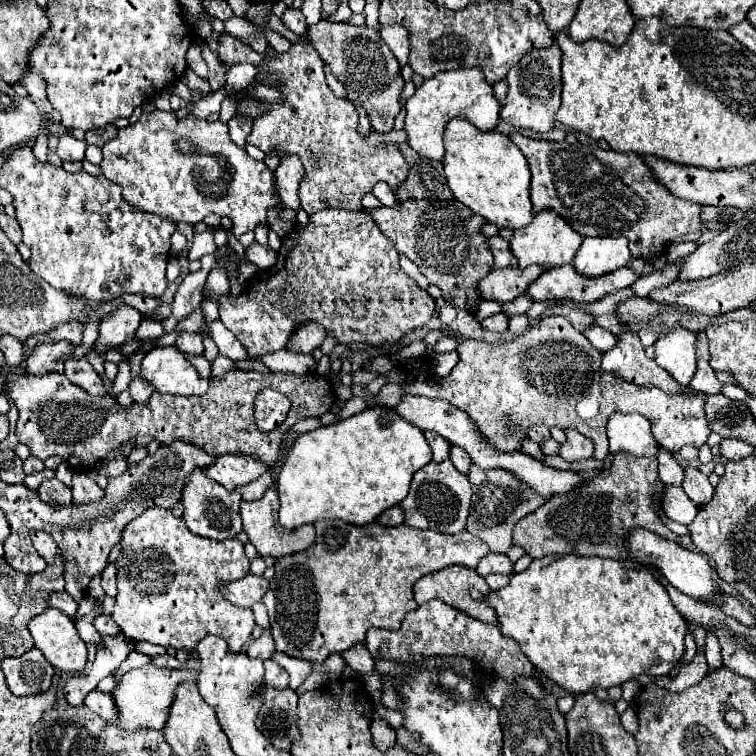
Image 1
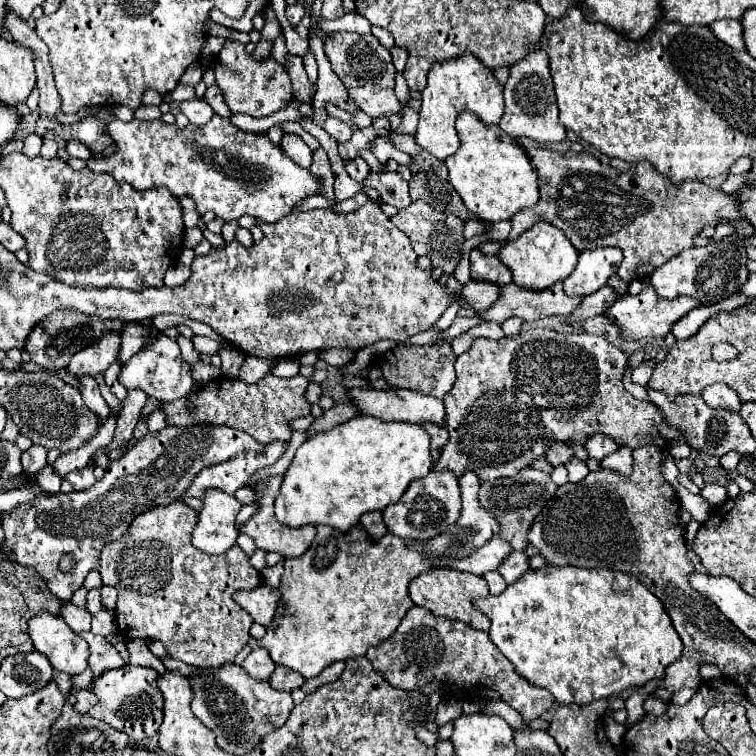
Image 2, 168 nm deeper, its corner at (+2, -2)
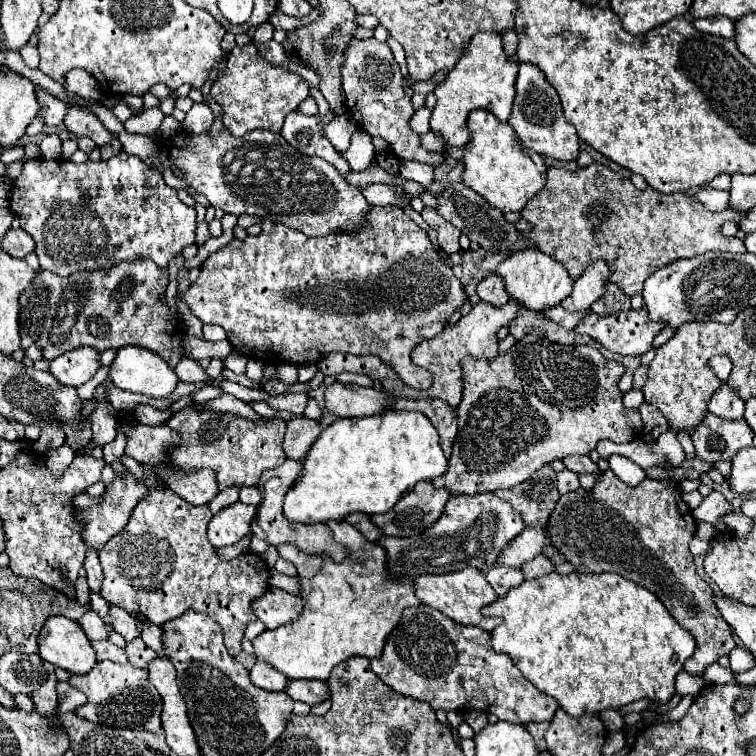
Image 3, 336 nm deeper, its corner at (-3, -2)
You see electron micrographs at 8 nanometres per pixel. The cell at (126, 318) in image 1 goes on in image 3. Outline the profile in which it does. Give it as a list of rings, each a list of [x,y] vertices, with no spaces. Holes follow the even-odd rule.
[[[77,348],[49,362],[49,372],[53,372],[59,382],[73,388],[91,380],[99,368],[99,350],[95,348]]]

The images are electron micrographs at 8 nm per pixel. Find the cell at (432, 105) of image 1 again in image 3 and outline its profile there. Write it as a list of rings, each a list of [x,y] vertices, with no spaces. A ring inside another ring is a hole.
[[[477,32],[459,56],[455,68],[449,70],[445,80],[435,88],[437,104],[431,114],[431,132],[441,136],[447,148],[463,148],[469,142],[467,114],[471,110],[485,108],[495,114],[497,120],[507,122],[515,96],[515,78],[517,62],[505,58],[501,36],[493,32]]]

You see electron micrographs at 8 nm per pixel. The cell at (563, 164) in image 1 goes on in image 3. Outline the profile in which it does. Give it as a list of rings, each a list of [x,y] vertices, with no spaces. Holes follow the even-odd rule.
[[[597,162],[587,168],[577,168],[575,172],[551,166],[547,170],[545,190],[541,190],[541,194],[537,194],[537,198],[533,198],[533,202],[529,202],[521,210],[521,218],[525,218],[533,226],[531,230],[521,232],[521,236],[545,254],[553,254],[553,258],[563,262],[573,278],[579,278],[583,274],[589,260],[603,258],[613,266],[611,282],[615,282],[629,296],[639,294],[643,290],[643,282],[655,270],[679,258],[693,258],[709,250],[745,252],[745,244],[741,244],[739,238],[721,234],[721,224],[741,224],[747,218],[747,212],[737,212],[729,206],[723,212],[711,212],[691,194],[661,194],[651,186],[647,186],[645,190],[637,190],[629,178],[619,176],[609,166]]]

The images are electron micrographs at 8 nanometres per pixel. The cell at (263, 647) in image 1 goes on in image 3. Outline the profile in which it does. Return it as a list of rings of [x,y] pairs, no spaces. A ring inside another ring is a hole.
[[[257,660],[255,666],[251,668],[251,680],[255,682],[255,686],[269,692],[281,692],[287,686],[287,678],[279,670],[275,670],[273,666],[267,666],[261,660]]]

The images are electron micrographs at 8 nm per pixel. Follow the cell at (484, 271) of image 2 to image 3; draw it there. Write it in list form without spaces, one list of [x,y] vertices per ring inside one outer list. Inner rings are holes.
[[[487,272],[485,278],[477,284],[477,296],[483,300],[483,302],[491,302],[495,306],[503,306],[509,302],[509,294],[505,290],[505,284],[503,284],[503,278],[495,272]]]

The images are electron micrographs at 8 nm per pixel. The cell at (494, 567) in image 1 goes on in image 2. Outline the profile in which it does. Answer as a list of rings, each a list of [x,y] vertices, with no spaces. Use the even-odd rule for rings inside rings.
[[[512,552],[512,554],[506,558],[504,566],[498,568],[498,572],[502,574],[502,578],[504,578],[508,584],[512,584],[512,582],[516,582],[524,572],[530,570],[528,560],[530,560],[530,556],[528,556],[526,552]]]

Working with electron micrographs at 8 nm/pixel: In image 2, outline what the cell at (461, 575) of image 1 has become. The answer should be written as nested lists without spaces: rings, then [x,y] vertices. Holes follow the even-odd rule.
[[[434,568],[434,570],[428,570],[414,578],[410,582],[408,594],[416,606],[424,606],[436,616],[466,622],[468,626],[472,626],[476,630],[484,630],[484,632],[490,630],[490,620],[480,610],[476,610],[472,600],[468,598],[468,594],[488,594],[488,584],[482,576],[476,576],[470,572],[458,572],[452,568]]]

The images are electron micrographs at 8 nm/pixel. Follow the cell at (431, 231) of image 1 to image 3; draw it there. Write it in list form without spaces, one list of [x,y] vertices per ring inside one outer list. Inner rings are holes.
[[[425,206],[423,212],[421,212],[423,220],[437,232],[437,244],[439,248],[445,252],[445,254],[453,254],[453,252],[459,252],[461,246],[459,246],[459,238],[461,238],[461,232],[445,218],[441,218],[433,208]]]

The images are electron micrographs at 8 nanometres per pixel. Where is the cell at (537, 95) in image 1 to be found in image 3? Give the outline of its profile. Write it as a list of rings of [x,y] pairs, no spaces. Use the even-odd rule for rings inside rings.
[[[531,62],[519,64],[515,90],[517,94],[509,116],[509,124],[517,132],[523,146],[541,156],[549,156],[557,160],[575,160],[579,154],[579,138],[575,134],[575,128],[563,118],[559,96],[555,88],[549,84],[549,80],[545,78],[545,74],[539,70],[539,66]]]

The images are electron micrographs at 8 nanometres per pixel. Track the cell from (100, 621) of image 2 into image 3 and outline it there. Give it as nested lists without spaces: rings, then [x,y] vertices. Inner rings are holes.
[[[91,594],[91,610],[97,612],[101,618],[105,618],[109,612],[109,602],[99,594]]]

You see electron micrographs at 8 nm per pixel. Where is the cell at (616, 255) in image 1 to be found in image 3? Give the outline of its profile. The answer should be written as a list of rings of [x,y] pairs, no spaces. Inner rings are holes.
[[[591,260],[585,272],[575,280],[573,292],[561,306],[565,310],[581,310],[599,300],[605,292],[605,284],[611,278],[611,266],[605,260]]]

